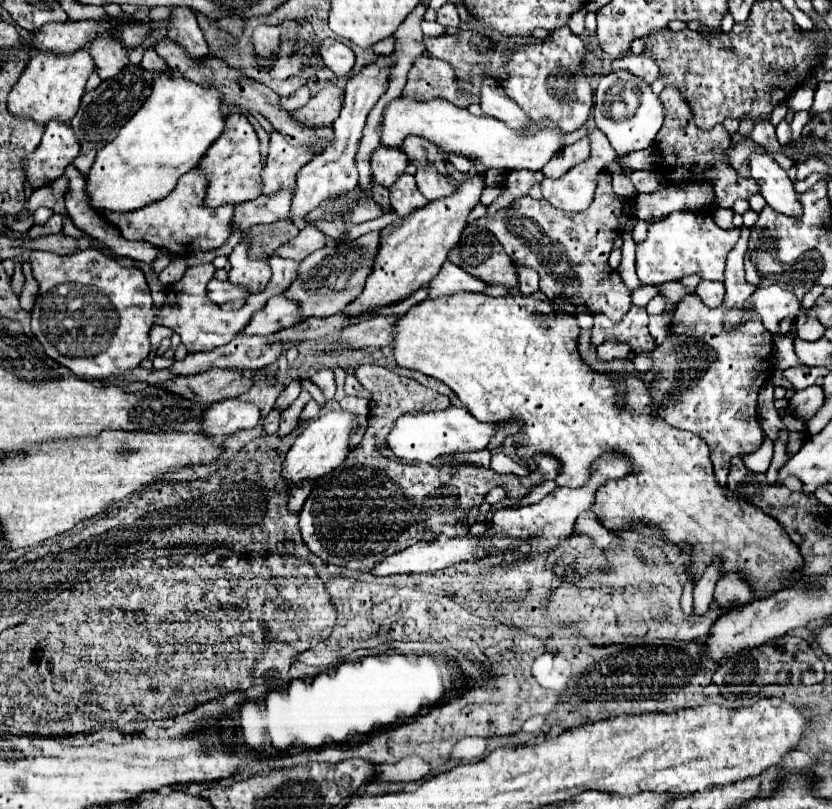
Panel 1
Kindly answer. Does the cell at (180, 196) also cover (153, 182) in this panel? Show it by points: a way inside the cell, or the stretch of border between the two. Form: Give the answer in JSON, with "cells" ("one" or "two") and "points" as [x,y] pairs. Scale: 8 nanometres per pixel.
{"cells":"two","points":[[103,215],[107,211],[117,213],[131,212],[158,202],[158,200],[165,198],[174,190],[178,180],[184,174],[197,167]]}

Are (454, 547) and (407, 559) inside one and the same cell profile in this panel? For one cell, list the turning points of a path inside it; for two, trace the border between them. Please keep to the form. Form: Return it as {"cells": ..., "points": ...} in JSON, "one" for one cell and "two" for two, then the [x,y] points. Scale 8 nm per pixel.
{"cells":"one","points":[[430,554]]}

